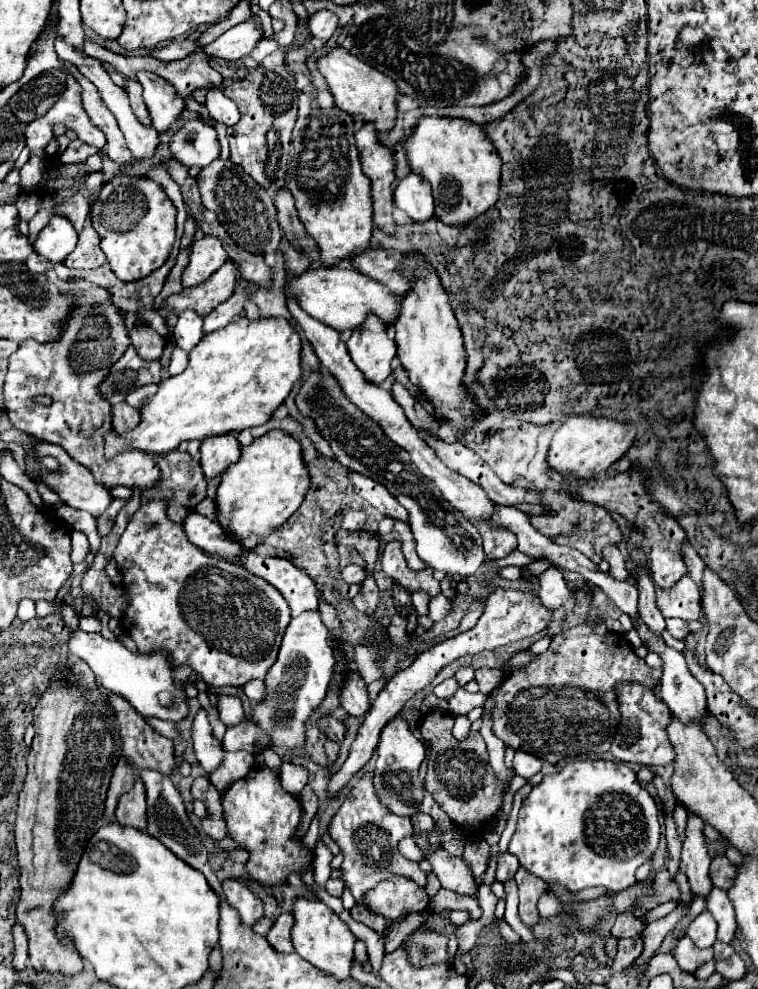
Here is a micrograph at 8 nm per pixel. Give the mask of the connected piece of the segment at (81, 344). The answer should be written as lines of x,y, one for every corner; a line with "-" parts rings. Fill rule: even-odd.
69,280
69,286
71,290
67,296
77,302
77,308
67,320
61,340
49,344
25,340
9,358
9,372
3,388
7,416
15,428
61,446
73,460
91,470
95,480
107,488
153,488
155,482
159,482
161,472
151,456
139,450
127,450
113,460
105,460
103,456
103,434
113,430
109,416
111,404
101,398
97,386
131,344
123,318
117,306
113,306
107,290
95,288
91,282
83,280
-
37,394
49,394
53,402
48,406
35,403
31,398

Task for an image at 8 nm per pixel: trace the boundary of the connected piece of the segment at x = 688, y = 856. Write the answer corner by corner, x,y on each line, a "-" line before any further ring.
689,812
685,840
681,848
681,870
687,874
693,894
709,896
713,888
709,878
709,864
711,864
711,856
707,854
707,844
703,836
703,820
697,814

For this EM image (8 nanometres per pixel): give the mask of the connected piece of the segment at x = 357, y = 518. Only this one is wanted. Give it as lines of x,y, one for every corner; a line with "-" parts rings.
351,510
351,512
345,514
341,526
345,530
359,530
359,528
365,526
365,522
367,522
367,514
363,510

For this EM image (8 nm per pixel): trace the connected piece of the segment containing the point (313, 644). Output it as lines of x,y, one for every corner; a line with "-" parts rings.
309,610
291,618
287,632
283,636
277,662
271,666
271,670
265,676
267,694
263,702
259,702
253,708
253,712
243,718
243,722
235,726
227,726
223,738
225,750
227,752
247,750
251,754
257,754
271,746
279,746
283,750
293,750
293,752
301,750
307,740
305,722
321,706
335,672
333,666
335,666
335,656
333,656
331,636
329,630
323,626
319,612

